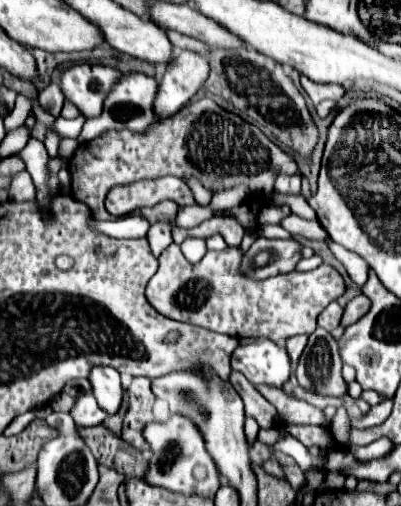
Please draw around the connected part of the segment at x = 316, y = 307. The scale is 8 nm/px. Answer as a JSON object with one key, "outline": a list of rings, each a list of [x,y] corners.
{"outline":[[[173,242],[159,256],[159,270],[149,280],[145,296],[159,314],[171,320],[209,328],[237,340],[265,336],[281,344],[297,334],[313,334],[319,312],[345,292],[341,274],[329,264],[309,272],[287,272],[253,282],[237,272],[239,258],[239,248],[225,248],[221,252],[207,252],[201,262],[189,264],[179,244]]]}

